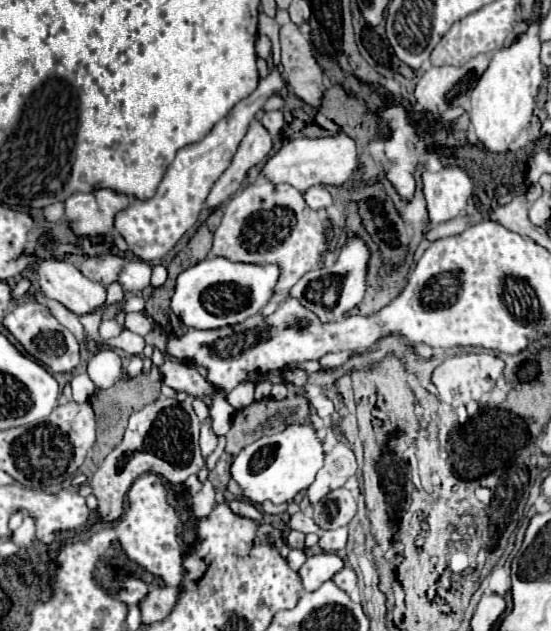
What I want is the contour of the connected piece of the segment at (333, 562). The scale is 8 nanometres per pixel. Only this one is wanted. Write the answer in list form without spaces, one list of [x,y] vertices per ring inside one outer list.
[[[316,554],[310,556],[302,568],[298,570],[298,576],[302,580],[304,590],[314,592],[316,588],[320,588],[320,584],[324,584],[326,580],[330,580],[336,572],[340,572],[344,566],[342,558],[338,558],[336,554]]]

